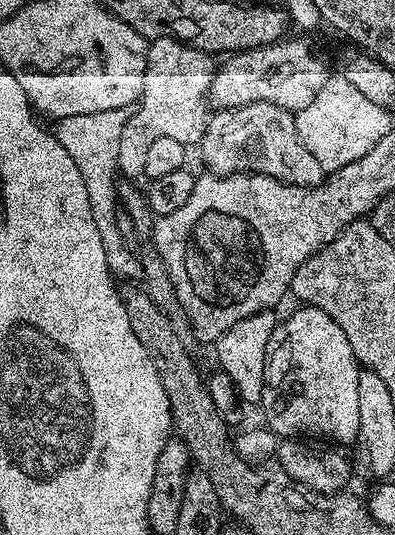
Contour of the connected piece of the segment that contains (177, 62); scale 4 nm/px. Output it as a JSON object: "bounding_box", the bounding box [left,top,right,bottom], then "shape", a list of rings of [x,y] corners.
{"bounding_box":[117,39,217,177],"shape":[[[152,39],[147,49],[147,72],[143,94],[121,129],[121,145],[117,149],[117,171],[123,177],[143,175],[149,145],[160,137],[177,137],[188,145],[202,139],[209,118],[211,82],[217,63],[206,51],[188,47],[175,39]]]}

